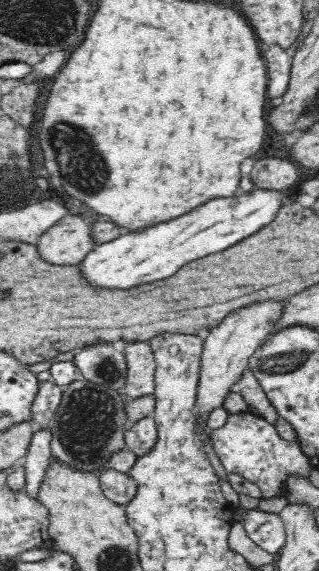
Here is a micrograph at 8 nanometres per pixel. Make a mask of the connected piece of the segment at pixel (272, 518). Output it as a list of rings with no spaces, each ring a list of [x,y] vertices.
[[[240,505],[234,507],[234,512],[240,513],[240,522],[243,523],[247,535],[259,548],[272,555],[283,548],[286,532],[284,522],[277,513],[244,509]]]

